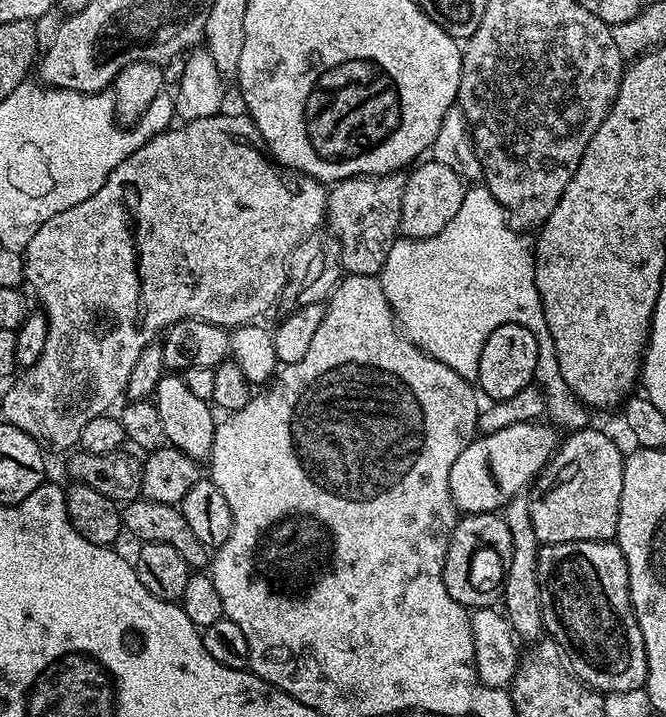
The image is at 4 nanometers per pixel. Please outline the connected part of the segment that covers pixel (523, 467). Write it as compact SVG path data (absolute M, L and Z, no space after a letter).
M544 422L516 424L508 429L498 430L492 435L477 435L475 440L470 441L466 450L462 450L462 454L458 454L458 462L454 462L454 466L450 466L450 494L457 509L464 514L494 512L503 509L504 505L509 504L511 500L517 499L523 493L520 491L531 480L535 481L543 472L558 447L557 429L549 427L547 428Z

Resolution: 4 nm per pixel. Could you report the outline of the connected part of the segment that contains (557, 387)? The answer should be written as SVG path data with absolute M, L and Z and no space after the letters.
M472 186L464 193L464 201L462 206L458 206L458 214L454 214L454 218L450 218L450 222L446 225L446 230L442 230L438 234L434 234L425 240L410 240L407 238L397 239L396 243L392 245L392 254L390 257L390 272L392 268L392 288L390 284L390 295L388 301L392 307L392 315L395 323L398 325L401 332L408 337L412 343L417 344L419 348L428 356L434 357L438 362L442 362L446 366L450 366L454 370L454 374L458 374L466 381L472 382L476 380L478 374L478 362L482 354L482 346L486 342L486 338L494 330L498 330L498 326L503 324L517 324L518 326L526 326L534 334L534 338L540 347L538 350L538 363L535 366L535 374L533 379L540 387L541 392L546 400L547 417L554 420L552 421L557 427L569 431L576 431L578 429L586 428L591 425L590 420L591 411L587 405L581 403L566 386L565 379L560 376L560 367L558 366L558 354L554 350L554 338L550 334L550 326L546 324L546 314L542 310L542 298L538 294L538 286L536 285L536 261L534 259L533 249L523 240L521 233L513 228L508 223L508 216L504 213L504 208L494 198L494 194L490 194L487 186Z

